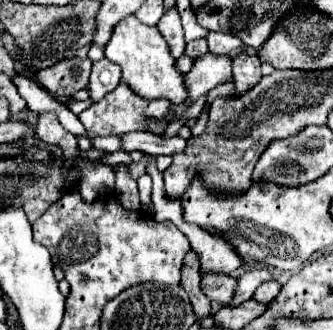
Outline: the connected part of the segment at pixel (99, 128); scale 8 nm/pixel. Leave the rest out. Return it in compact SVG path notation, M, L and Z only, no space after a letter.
M120 82L118 88L108 92L100 102L86 108L78 118L84 124L88 138L122 136L128 132L152 132L162 138L168 126L160 124L160 128L144 128L144 120L162 120L164 116L168 116L168 108L172 108L172 104L168 100L144 100L142 96L136 96L136 92L132 92L132 88L128 88L128 84Z

